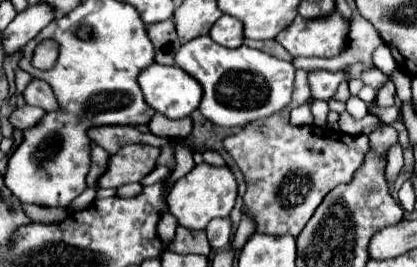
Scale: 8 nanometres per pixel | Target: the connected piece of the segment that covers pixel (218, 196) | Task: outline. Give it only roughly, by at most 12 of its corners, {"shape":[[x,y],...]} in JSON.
{"shape":[[195,165],[167,195],[187,229],[227,217],[237,199],[229,167]]}

